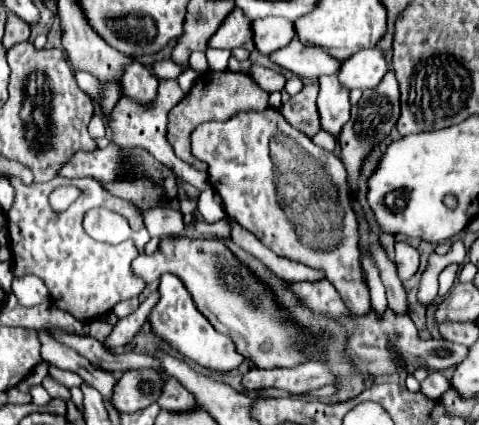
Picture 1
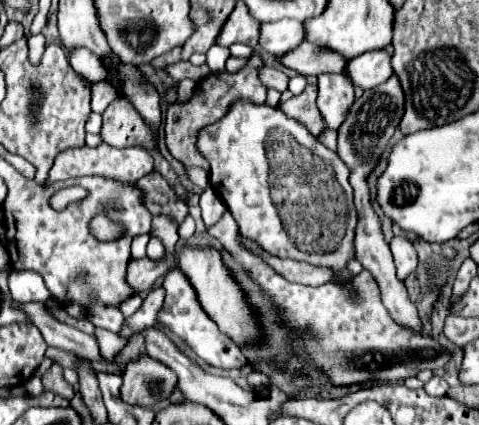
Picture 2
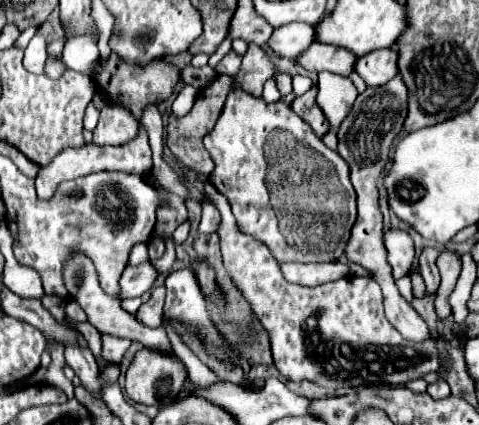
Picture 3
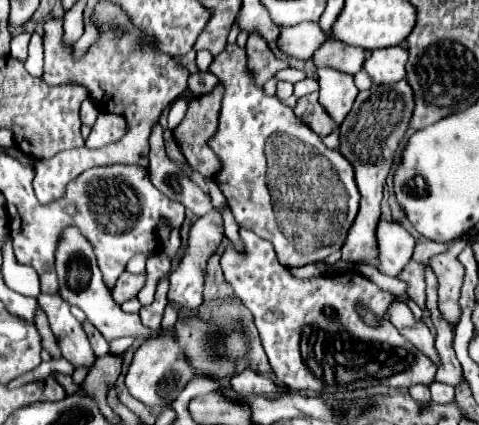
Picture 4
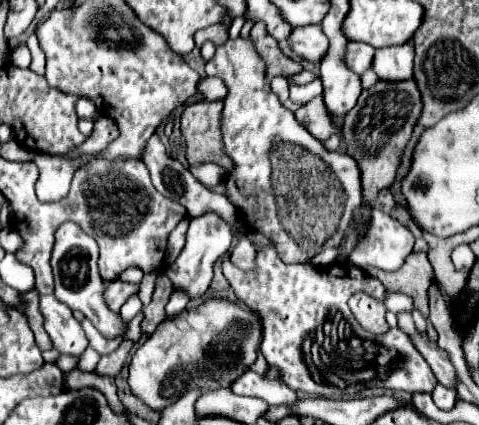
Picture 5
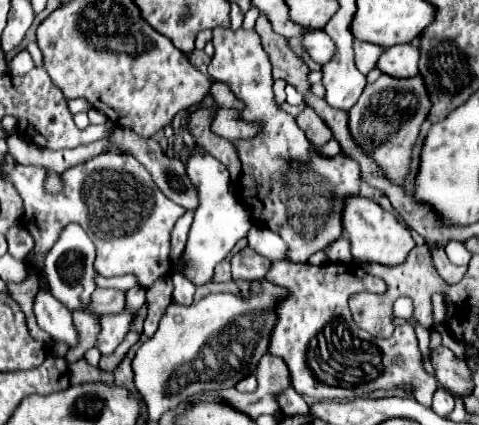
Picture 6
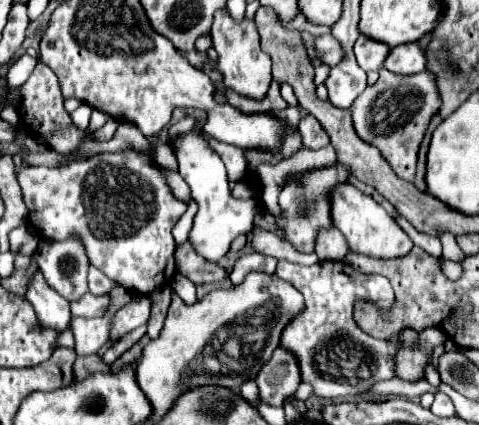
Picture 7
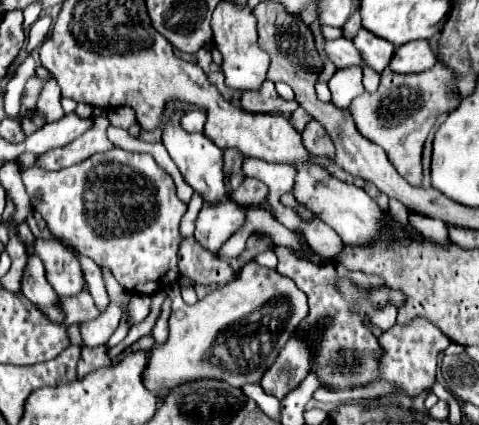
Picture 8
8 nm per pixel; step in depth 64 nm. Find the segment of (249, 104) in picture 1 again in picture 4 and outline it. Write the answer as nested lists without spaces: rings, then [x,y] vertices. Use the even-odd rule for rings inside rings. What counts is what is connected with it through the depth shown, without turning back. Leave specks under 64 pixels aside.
[[[256,30],[248,38],[246,52],[250,58],[248,66],[256,76],[256,84],[260,84],[260,86],[264,86],[272,76],[276,76],[276,72],[288,68],[288,62],[278,60],[274,56],[274,52],[268,48],[268,42]],[[218,86],[212,94],[194,98],[188,104],[188,110],[186,110],[184,120],[174,130],[174,140],[178,142],[178,146],[180,146],[186,162],[190,164],[192,170],[198,170],[206,178],[210,178],[212,174],[216,174],[220,170],[220,160],[214,154],[214,150],[208,146],[208,140],[212,138],[212,134],[218,128],[218,114],[220,114],[220,104],[222,104],[222,94],[224,94],[224,90],[222,90],[222,86]]]

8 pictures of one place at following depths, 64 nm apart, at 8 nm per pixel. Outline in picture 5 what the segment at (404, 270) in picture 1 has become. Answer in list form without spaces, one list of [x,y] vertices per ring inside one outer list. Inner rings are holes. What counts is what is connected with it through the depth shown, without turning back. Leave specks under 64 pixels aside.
[[[358,208],[352,220],[352,228],[358,234],[358,244],[352,250],[352,254],[348,256],[348,262],[358,266],[358,268],[366,268],[366,266],[376,266],[382,270],[396,270],[404,264],[406,256],[412,252],[414,248],[414,236],[412,232],[402,226],[396,218],[380,212],[378,208],[370,208],[368,212],[368,222],[362,222],[364,218],[364,208]]]

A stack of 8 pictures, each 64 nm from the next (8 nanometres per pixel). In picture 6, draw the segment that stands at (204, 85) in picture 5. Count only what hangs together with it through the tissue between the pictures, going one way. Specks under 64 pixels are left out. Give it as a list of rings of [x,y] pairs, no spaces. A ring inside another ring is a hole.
[[[212,82],[210,94],[216,98],[216,102],[218,102],[220,106],[238,108],[238,98],[234,96],[234,92],[232,92],[224,82]]]

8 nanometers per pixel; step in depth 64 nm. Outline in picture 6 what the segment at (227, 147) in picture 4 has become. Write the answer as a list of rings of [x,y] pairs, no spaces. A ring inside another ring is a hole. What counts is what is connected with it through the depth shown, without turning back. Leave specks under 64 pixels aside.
[[[214,28],[212,44],[216,54],[208,66],[210,78],[228,84],[246,102],[244,120],[264,120],[264,136],[234,144],[242,162],[236,194],[244,202],[248,200],[246,204],[252,208],[256,222],[282,236],[288,244],[290,260],[306,262],[314,252],[326,248],[342,234],[340,204],[344,204],[344,196],[360,192],[360,168],[356,168],[354,160],[340,154],[336,158],[316,154],[316,148],[308,144],[296,120],[276,106],[272,98],[270,60],[254,30]]]

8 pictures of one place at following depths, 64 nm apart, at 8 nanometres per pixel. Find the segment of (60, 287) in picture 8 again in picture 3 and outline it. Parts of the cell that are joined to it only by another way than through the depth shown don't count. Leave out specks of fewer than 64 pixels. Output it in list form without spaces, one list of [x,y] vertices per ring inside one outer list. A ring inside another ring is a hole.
[[[74,252],[66,262],[64,262],[64,272],[62,272],[62,278],[64,278],[64,286],[68,290],[68,296],[72,300],[76,300],[82,310],[86,312],[88,316],[88,322],[100,332],[100,334],[110,334],[110,336],[116,336],[116,338],[130,338],[130,340],[140,340],[144,346],[152,348],[152,350],[162,350],[162,352],[168,352],[172,354],[172,346],[170,346],[170,340],[166,336],[166,330],[164,326],[160,328],[150,328],[146,324],[142,324],[136,314],[128,314],[126,310],[122,310],[120,306],[120,298],[116,296],[108,296],[102,288],[100,288],[100,282],[98,282],[98,274],[96,274],[96,268],[92,264],[92,260],[80,252]]]

